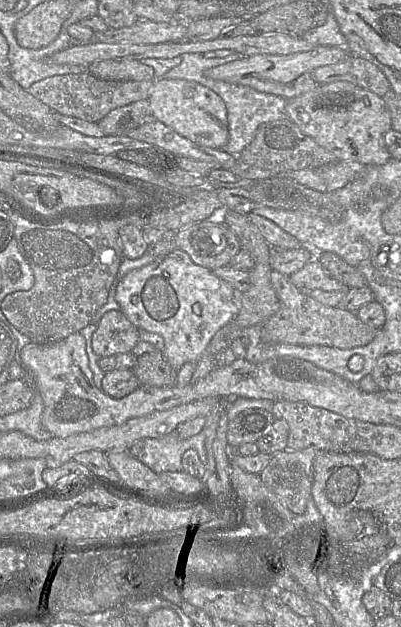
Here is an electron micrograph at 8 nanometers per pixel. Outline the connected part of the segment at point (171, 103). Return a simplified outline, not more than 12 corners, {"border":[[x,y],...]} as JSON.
{"border":[[153,80],[152,115],[214,149],[228,142],[226,105],[194,81]]}

